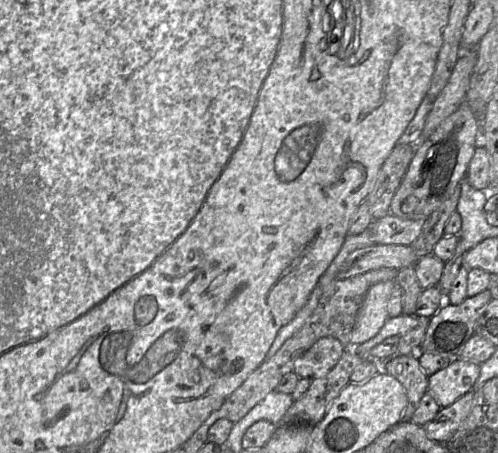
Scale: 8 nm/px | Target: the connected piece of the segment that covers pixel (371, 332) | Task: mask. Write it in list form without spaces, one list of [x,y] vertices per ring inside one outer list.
[[[386,281],[369,288],[357,314],[350,346],[368,341],[381,330],[389,318],[388,302],[396,286],[396,281]]]

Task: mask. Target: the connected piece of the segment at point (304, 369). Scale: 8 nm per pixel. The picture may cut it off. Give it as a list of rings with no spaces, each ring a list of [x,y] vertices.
[[[322,337],[295,361],[293,371],[299,378],[323,377],[338,363],[346,348],[335,337]]]

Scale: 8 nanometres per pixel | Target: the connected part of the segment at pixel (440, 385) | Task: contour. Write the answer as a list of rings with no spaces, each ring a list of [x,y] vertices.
[[[459,357],[452,359],[448,366],[428,377],[428,392],[441,408],[453,404],[474,388],[480,365]]]

